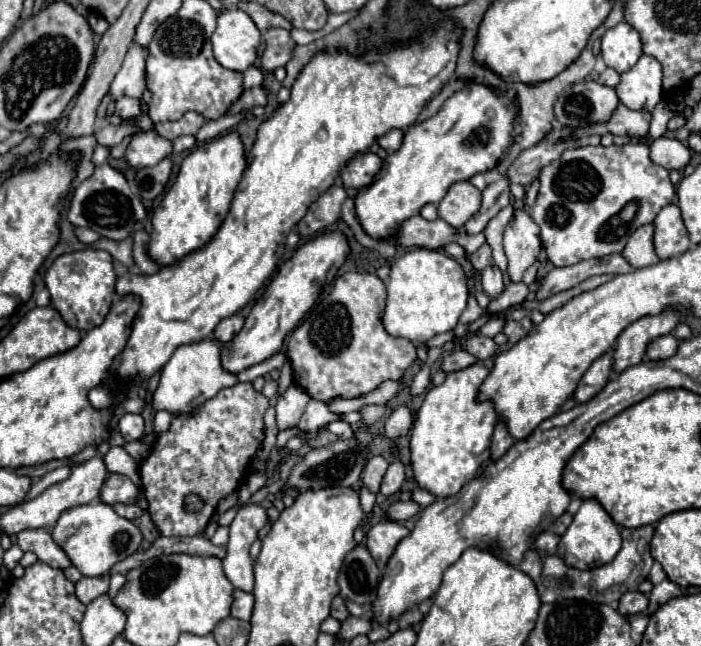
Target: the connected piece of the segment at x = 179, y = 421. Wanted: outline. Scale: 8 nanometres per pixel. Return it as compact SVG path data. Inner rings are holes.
M250 382L236 384L232 388L220 390L214 398L206 400L198 412L192 416L174 416L172 426L168 432L160 434L150 456L142 462L140 466L140 476L142 476L142 488L144 494L150 502L148 512L152 520L156 522L158 530L162 536L198 536L204 532L210 516L216 510L218 500L226 498L232 494L236 488L240 488L250 470L250 460L254 452L260 448L264 440L264 422L262 416L268 408L268 398L262 396L252 388ZM196 494L202 498L204 506L200 510L186 510L186 496Z

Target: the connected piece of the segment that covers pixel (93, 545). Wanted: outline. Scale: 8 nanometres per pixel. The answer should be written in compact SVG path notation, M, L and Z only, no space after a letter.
M90 502L84 506L76 506L66 510L56 528L52 530L56 544L68 554L70 562L84 574L84 576L102 576L108 572L116 562L132 556L142 542L142 532L130 520L118 516L112 506L102 502Z

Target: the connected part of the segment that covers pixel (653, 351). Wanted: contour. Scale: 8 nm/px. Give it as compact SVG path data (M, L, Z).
M666 334L650 342L650 346L646 348L646 356L650 360L664 360L664 358L674 356L676 350L678 350L678 340L672 334Z

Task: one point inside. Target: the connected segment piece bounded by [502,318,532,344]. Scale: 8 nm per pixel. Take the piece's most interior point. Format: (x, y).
(514, 332)

